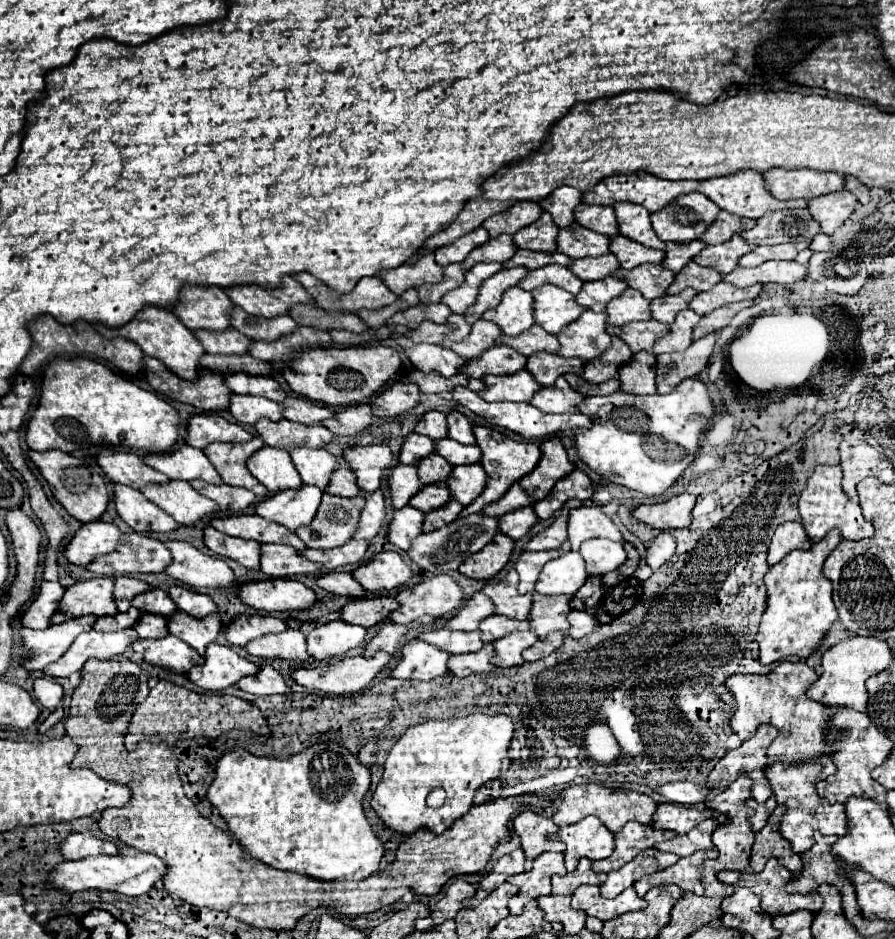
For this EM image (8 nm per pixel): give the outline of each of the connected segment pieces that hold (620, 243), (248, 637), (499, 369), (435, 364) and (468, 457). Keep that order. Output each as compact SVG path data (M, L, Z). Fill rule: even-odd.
M621 234L617 236L611 236L609 238L609 250L611 254L617 256L619 260L619 266L621 268L635 268L639 264L645 264L645 262L651 262L651 264L661 264L663 260L663 250L653 250L653 248L647 248L639 242L633 242Z
M241 614L241 616L235 616L231 620L231 624L227 626L225 638L233 646L243 646L243 644L251 642L253 638L259 638L259 636L265 636L265 634L277 634L277 632L283 632L283 630L287 630L287 624L277 616L271 616L271 614L253 614L253 616Z
M495 344L487 352L483 352L483 356L469 360L465 364L465 368L461 368L461 372L471 378L483 378L487 374L501 376L501 374L513 374L513 372L523 370L525 362L527 362L527 358L521 356L519 352L515 352L513 348Z
M397 336L395 340L405 350L411 364L425 374L439 372L441 376L449 378L457 374L459 368L465 364L465 360L459 354L447 348L441 348L437 344L415 344L409 336Z
M443 438L435 442L435 452L441 454L449 464L475 464L481 460L481 450L475 446L459 444L457 440Z

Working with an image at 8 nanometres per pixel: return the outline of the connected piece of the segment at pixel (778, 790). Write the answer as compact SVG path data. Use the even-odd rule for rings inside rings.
M775 762L773 766L765 768L765 776L769 778L773 786L773 794L779 804L789 806L787 814L781 820L781 834L787 838L793 846L795 854L803 854L813 844L813 834L819 830L823 836L845 836L847 834L847 816L843 804L829 804L825 798L821 798L815 790L815 784L819 780L825 780L823 766L819 762L803 762L803 764L783 764Z

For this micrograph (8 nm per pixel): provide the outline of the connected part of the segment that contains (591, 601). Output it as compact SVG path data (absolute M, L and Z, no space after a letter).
M589 576L587 584L583 584L583 588L579 588L579 592L575 592L575 596L571 596L571 608L573 610L591 610L593 606L599 604L601 598L603 598L601 578Z

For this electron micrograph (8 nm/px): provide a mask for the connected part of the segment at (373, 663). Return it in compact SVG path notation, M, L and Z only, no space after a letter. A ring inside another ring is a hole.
M377 652L373 658L343 658L317 668L295 668L291 678L305 688L323 690L331 696L357 694L371 684L389 660L391 656L387 652Z

